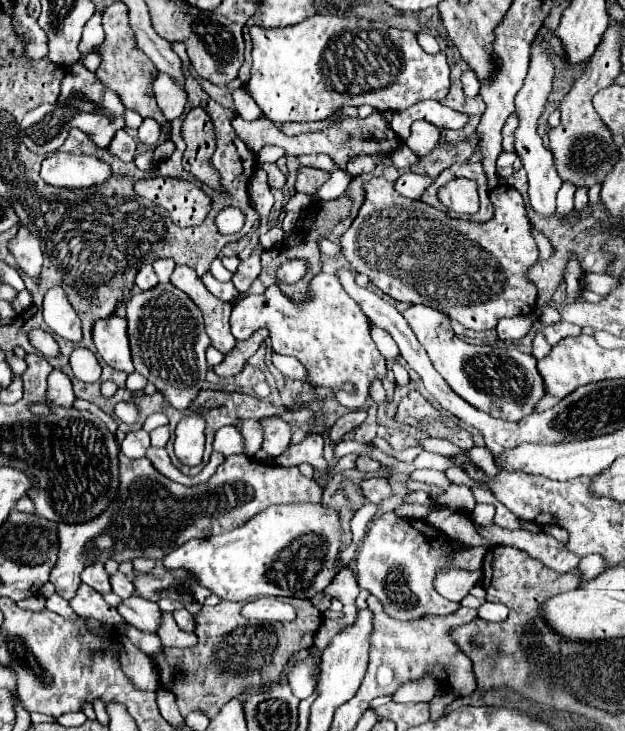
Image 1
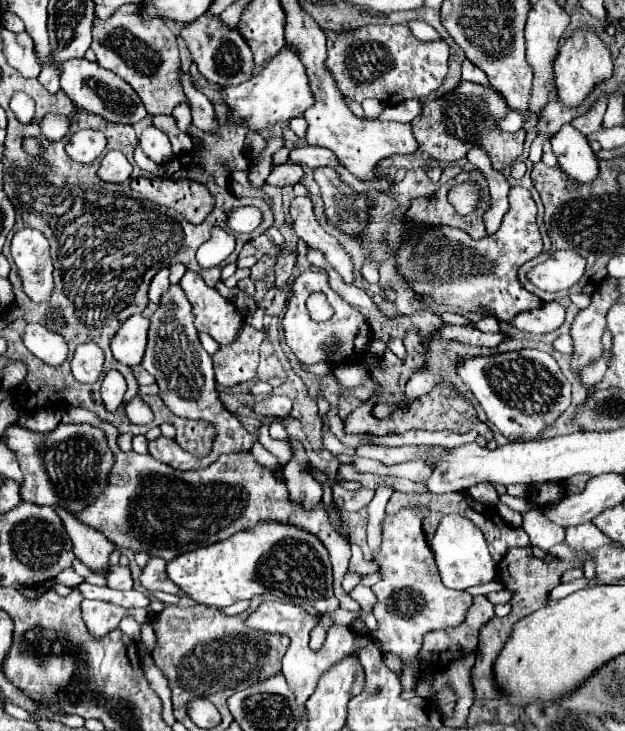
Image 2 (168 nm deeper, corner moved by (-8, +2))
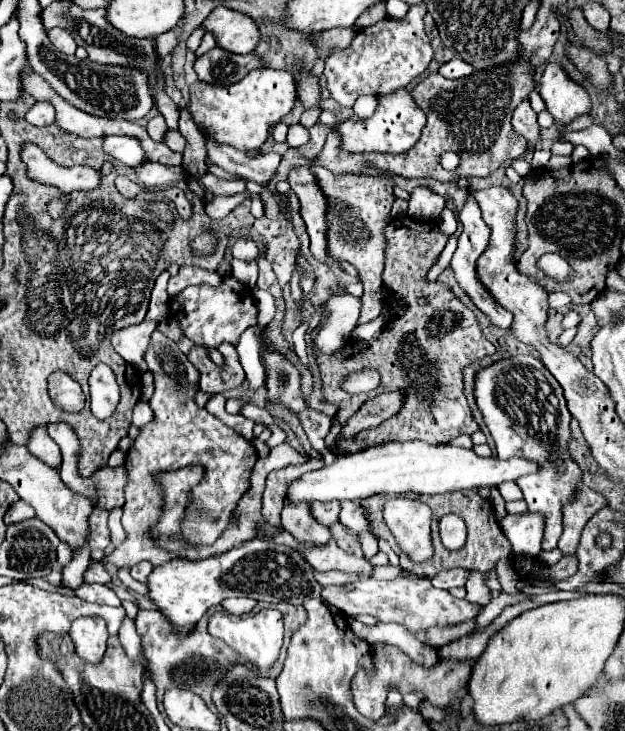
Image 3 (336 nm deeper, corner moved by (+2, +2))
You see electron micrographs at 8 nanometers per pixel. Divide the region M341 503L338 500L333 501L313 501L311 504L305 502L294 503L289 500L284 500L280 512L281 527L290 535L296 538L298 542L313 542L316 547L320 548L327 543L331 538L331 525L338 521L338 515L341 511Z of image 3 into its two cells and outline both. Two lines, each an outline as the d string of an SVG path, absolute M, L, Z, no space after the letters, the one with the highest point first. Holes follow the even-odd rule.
M286 499L283 502L280 517L281 527L293 535L298 542L311 541L318 548L329 543L331 529L314 519L312 512L310 512L310 504L294 503Z
M338 500L333 501L313 501L310 504L310 512L318 523L325 527L331 527L338 521L338 515L341 511L341 503Z

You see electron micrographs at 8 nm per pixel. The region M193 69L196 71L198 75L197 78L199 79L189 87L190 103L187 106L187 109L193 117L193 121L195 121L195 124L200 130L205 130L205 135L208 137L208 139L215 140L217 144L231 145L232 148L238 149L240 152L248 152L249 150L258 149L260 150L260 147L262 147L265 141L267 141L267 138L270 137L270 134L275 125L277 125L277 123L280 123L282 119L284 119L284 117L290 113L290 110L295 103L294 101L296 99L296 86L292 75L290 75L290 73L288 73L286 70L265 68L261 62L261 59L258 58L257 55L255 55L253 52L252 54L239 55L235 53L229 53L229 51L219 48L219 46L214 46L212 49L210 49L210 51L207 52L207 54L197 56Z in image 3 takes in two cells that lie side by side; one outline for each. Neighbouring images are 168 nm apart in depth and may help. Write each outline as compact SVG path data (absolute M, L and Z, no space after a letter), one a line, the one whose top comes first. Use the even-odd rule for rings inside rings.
M214 46L207 54L197 56L193 69L199 81L227 86L244 79L253 69L263 68L261 59L252 54L239 55Z
M273 68L253 69L248 76L233 83L232 85L220 86L209 85L203 81L196 81L189 87L189 105L187 109L193 117L193 121L200 130L205 130L208 139L213 139L217 144L228 144L240 152L249 150L260 150L270 137L272 130L277 123L280 123L294 105L296 99L296 86L292 75L286 70Z

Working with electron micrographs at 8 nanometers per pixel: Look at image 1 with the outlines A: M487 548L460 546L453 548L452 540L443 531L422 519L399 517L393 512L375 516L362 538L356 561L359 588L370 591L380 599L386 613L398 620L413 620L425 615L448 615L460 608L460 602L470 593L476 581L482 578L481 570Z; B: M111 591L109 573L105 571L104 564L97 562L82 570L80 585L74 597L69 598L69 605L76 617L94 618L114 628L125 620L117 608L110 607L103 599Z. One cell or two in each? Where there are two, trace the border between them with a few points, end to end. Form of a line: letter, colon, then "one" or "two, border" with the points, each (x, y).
A: two, border (480, 570), (446, 567), (434, 579), (433, 587), (437, 592), (459, 603)
B: two, border (81, 582), (85, 582), (102, 596)

